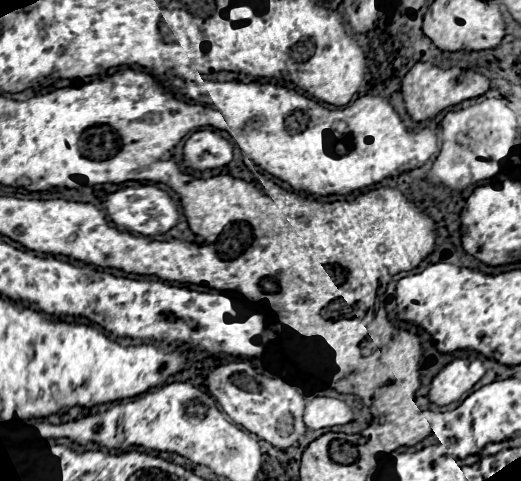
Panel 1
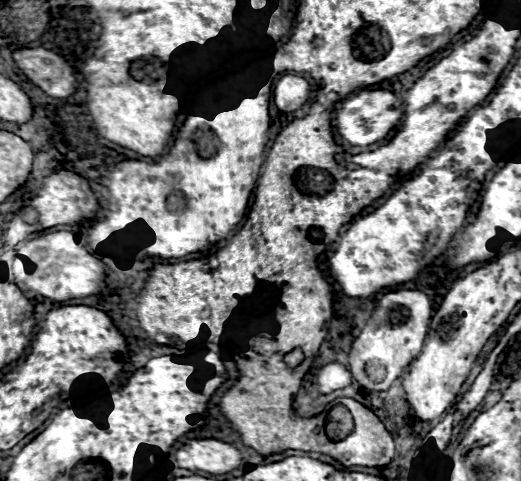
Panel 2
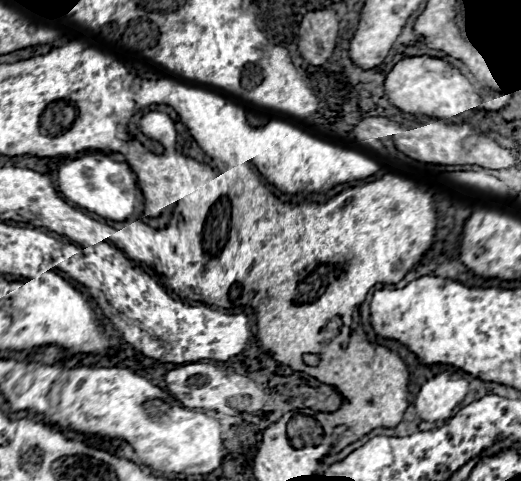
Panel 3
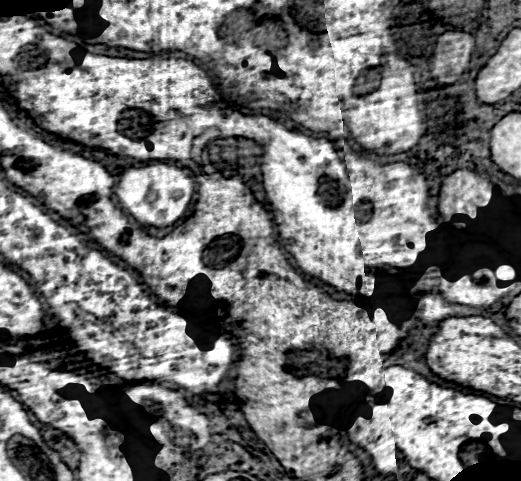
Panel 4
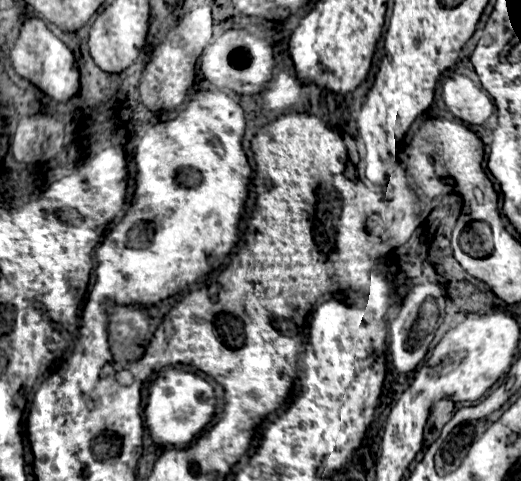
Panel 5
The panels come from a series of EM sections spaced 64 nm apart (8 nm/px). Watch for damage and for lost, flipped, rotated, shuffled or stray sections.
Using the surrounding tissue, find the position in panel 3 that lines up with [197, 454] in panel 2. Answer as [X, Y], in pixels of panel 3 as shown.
[446, 389]

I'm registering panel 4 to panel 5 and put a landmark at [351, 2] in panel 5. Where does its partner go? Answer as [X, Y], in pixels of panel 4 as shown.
[510, 369]

